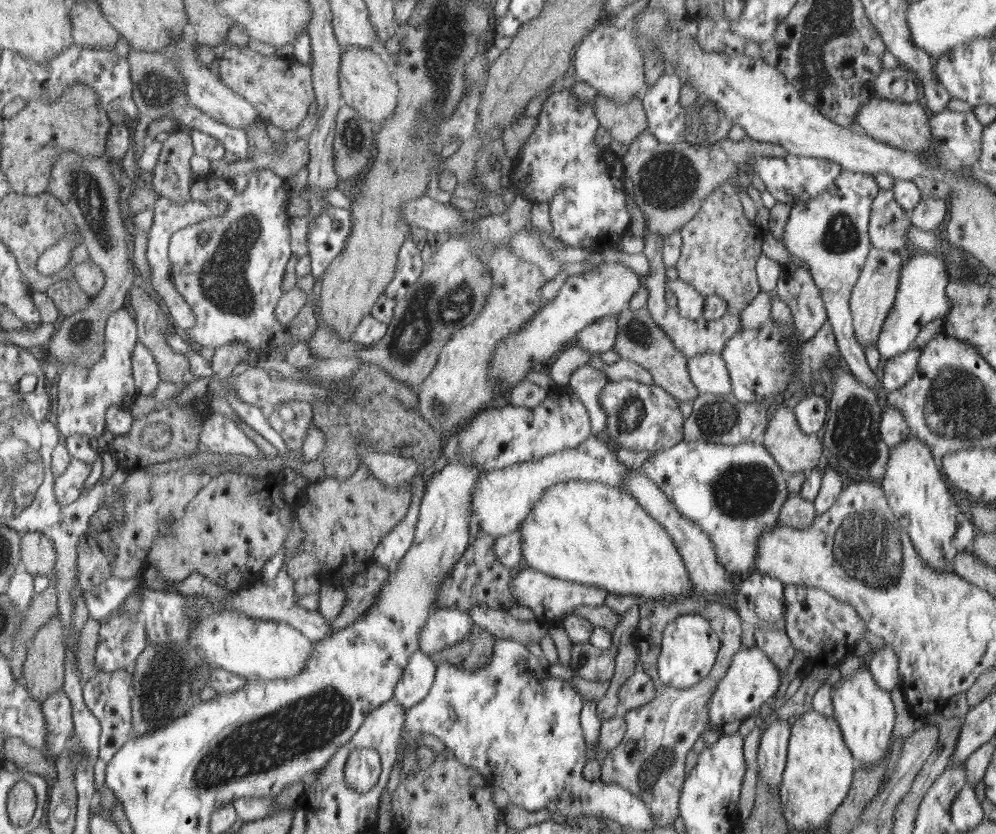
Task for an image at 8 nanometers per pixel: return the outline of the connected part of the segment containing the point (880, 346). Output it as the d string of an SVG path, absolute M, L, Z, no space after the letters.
M911 250L911 256L907 262L902 263L896 299L894 299L890 315L884 320L876 342L877 349L882 356L891 359L906 352L912 348L922 326L948 315L950 300L944 291L948 285L948 278L949 273L945 262L937 254Z

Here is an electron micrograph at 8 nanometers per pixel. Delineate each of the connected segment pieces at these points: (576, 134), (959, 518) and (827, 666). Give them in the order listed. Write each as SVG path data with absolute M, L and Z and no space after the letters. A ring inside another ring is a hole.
M571 88L552 91L543 102L536 117L536 128L528 137L518 161L510 173L510 187L515 194L530 198L535 204L548 204L553 235L567 247L584 248L597 253L618 244L624 230L629 228L630 212L624 200L624 166L620 158L608 148L600 148L594 142L598 130L597 116L590 103L581 103Z
M909 434L909 438L906 439L904 442L901 442L899 445L896 445L895 447L891 448L888 462L885 462L885 473L881 480L879 480L879 483L881 487L883 488L884 494L887 498L887 503L890 505L890 508L894 512L894 517L896 517L897 522L904 526L906 529L906 532L910 535L910 538L912 539L914 548L916 549L916 552L924 559L924 562L932 569L937 571L942 571L945 573L952 573L953 568L952 565L956 564L956 556L959 552L962 552L964 549L969 548L972 544L972 541L976 538L977 535L980 534L979 530L976 528L974 524L970 522L968 518L962 512L960 512L958 505L956 505L956 501L954 501L952 495L948 491L948 488L946 487L946 484L944 483L944 480L942 480L942 476L940 475L940 467L936 464L935 458L933 457L932 451L929 450L929 448L924 444L924 441L921 441L920 439L914 438L912 434Z
M788 584L783 588L783 595L785 632L796 652L801 650L806 655L800 675L826 683L830 670L838 669L847 656L855 655L858 640L868 631L866 623L856 614L853 606L840 602L820 588Z

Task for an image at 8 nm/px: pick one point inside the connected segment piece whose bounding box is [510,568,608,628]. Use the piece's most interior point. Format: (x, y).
(550, 598)

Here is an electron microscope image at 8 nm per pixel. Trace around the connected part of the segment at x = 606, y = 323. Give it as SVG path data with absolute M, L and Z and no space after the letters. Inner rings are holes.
M620 314L608 315L596 321L594 324L582 329L575 336L574 342L579 344L582 350L593 354L608 352L618 340Z

